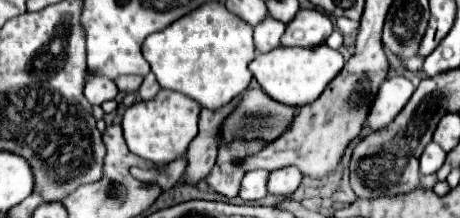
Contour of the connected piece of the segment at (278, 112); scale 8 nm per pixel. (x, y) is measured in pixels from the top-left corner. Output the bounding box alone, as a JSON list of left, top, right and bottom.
[222,88,294,142]

